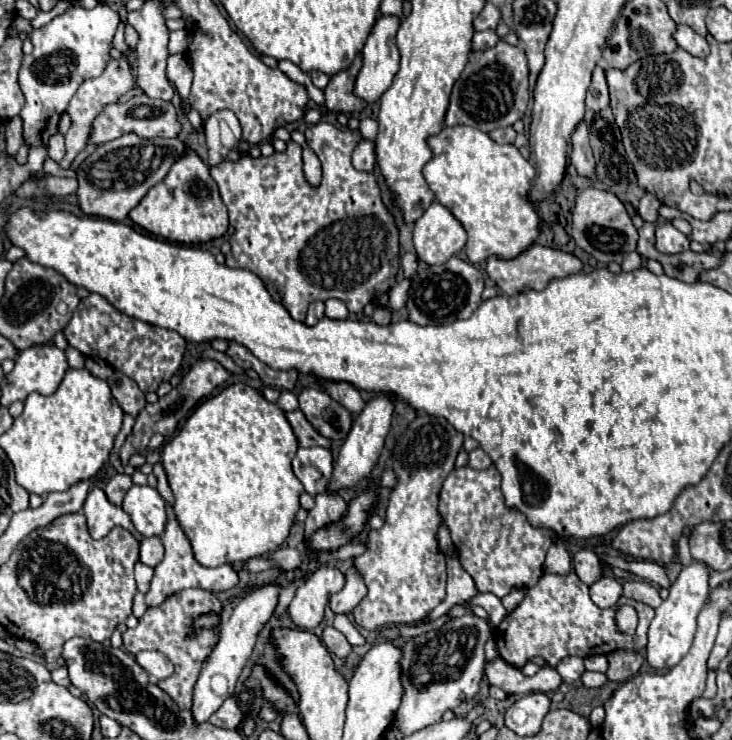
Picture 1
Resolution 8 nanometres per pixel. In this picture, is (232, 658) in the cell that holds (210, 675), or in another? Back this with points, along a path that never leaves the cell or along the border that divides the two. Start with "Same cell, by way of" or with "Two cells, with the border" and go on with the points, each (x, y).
Same cell, by way of (219, 664)

